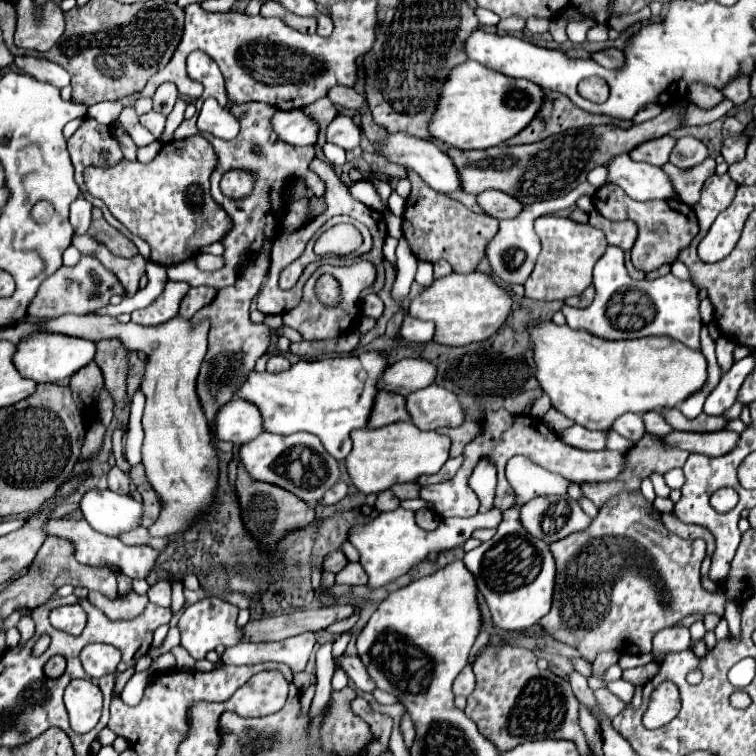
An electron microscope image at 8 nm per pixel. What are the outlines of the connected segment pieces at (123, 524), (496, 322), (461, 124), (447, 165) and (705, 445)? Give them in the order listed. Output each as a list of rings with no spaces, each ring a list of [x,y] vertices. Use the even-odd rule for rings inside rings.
[[[90,489],[82,501],[80,501],[80,509],[86,517],[86,521],[98,529],[104,535],[110,537],[120,537],[122,533],[134,531],[140,527],[140,519],[142,519],[142,503],[138,499],[134,499],[132,495],[118,495],[114,491],[100,491],[100,489]]]
[[[450,273],[442,279],[436,279],[428,289],[424,289],[412,303],[410,315],[416,319],[436,323],[436,343],[444,345],[468,345],[474,341],[486,341],[496,335],[496,331],[506,323],[512,313],[512,297],[502,289],[488,273]]]
[[[466,61],[464,65],[458,65],[452,69],[448,81],[444,83],[444,93],[440,93],[440,105],[436,107],[436,113],[430,123],[430,133],[436,141],[446,143],[448,147],[458,149],[488,149],[494,145],[504,143],[506,139],[518,135],[524,127],[530,125],[530,121],[540,113],[546,97],[540,85],[528,81],[528,79],[514,79],[500,71],[494,71],[486,65],[480,65],[478,61]]]
[[[396,133],[396,135],[388,135],[386,143],[382,145],[382,155],[392,161],[392,163],[398,163],[402,167],[410,167],[414,169],[422,181],[436,189],[438,193],[446,193],[446,195],[452,195],[452,193],[460,193],[462,191],[462,181],[460,181],[460,173],[454,165],[454,161],[448,157],[446,151],[440,149],[438,143],[434,141],[426,141],[426,139],[418,139],[418,137],[412,137],[412,135],[406,135],[406,133]]]
[[[674,431],[664,437],[664,441],[672,441],[672,445],[686,449],[690,453],[702,453],[708,457],[720,457],[724,453],[730,453],[736,443],[740,441],[740,435],[734,431],[716,431],[716,433],[684,433]]]

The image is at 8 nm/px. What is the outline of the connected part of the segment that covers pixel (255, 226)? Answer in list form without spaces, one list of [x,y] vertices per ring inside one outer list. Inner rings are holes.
[[[190,53],[188,55],[188,75],[196,81],[200,81],[204,85],[204,93],[200,99],[196,99],[196,107],[198,111],[202,109],[202,103],[208,99],[208,97],[214,97],[222,107],[228,107],[230,113],[238,119],[240,123],[240,133],[226,141],[226,139],[220,139],[220,137],[214,137],[212,133],[206,133],[206,131],[200,131],[196,127],[196,119],[198,115],[194,115],[192,119],[188,121],[182,121],[178,125],[178,129],[174,131],[174,139],[186,139],[190,135],[204,135],[208,137],[208,141],[212,141],[212,147],[216,149],[216,155],[218,155],[218,165],[214,169],[214,173],[210,175],[210,183],[212,183],[212,197],[214,201],[228,213],[230,221],[232,221],[232,229],[220,239],[220,243],[224,245],[224,253],[222,253],[222,259],[224,259],[224,265],[222,269],[216,269],[216,271],[202,271],[198,269],[196,265],[196,259],[188,259],[188,261],[182,261],[182,263],[176,263],[176,265],[170,265],[168,267],[168,279],[172,281],[184,281],[188,283],[190,287],[198,287],[198,285],[204,285],[204,287],[210,287],[214,291],[222,289],[222,287],[228,287],[228,285],[234,285],[236,279],[238,279],[238,265],[242,261],[242,257],[250,259],[252,255],[256,255],[260,251],[260,247],[264,245],[262,241],[266,237],[276,237],[276,231],[278,231],[278,223],[280,223],[280,217],[284,215],[284,205],[286,205],[286,189],[290,187],[290,183],[296,183],[296,181],[302,181],[312,193],[314,197],[322,197],[324,195],[324,181],[308,169],[310,161],[314,159],[316,151],[312,145],[308,147],[296,147],[296,145],[288,145],[284,143],[272,129],[272,117],[274,113],[278,111],[274,105],[270,103],[262,103],[262,101],[248,101],[248,103],[230,103],[228,99],[228,93],[226,93],[226,83],[224,83],[224,77],[218,69],[218,65],[206,55],[206,53]],[[230,169],[246,169],[246,171],[254,171],[256,173],[256,187],[252,191],[250,197],[242,199],[240,203],[234,203],[230,199],[226,199],[218,189],[218,183],[222,179],[222,175]]]

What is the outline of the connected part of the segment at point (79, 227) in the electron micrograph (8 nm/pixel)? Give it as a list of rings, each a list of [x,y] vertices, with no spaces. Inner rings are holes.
[[[78,197],[70,205],[70,223],[76,231],[76,235],[84,235],[90,229],[92,223],[92,203],[84,197]]]

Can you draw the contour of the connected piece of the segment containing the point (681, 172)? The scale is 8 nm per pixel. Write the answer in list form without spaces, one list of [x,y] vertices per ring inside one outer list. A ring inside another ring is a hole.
[[[708,157],[704,163],[700,163],[700,165],[692,167],[692,169],[678,169],[672,163],[664,165],[662,169],[672,177],[672,183],[676,185],[676,193],[680,195],[680,199],[686,205],[694,207],[698,203],[698,199],[700,199],[700,189],[704,185],[704,181],[710,175],[714,175],[716,163],[714,163],[714,159]]]

